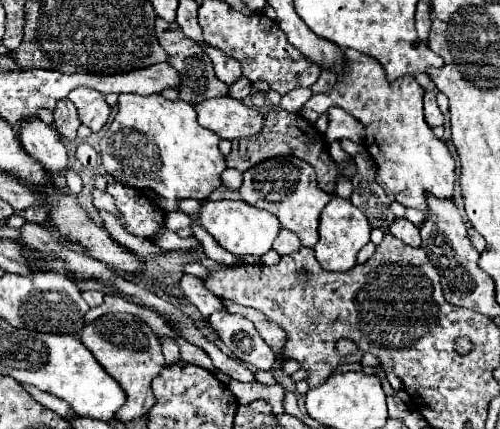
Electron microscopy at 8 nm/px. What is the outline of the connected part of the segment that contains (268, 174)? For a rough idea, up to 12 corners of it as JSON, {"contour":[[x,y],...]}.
{"contour":[[267,159],[243,173],[241,199],[315,247],[331,199],[309,163]]}

